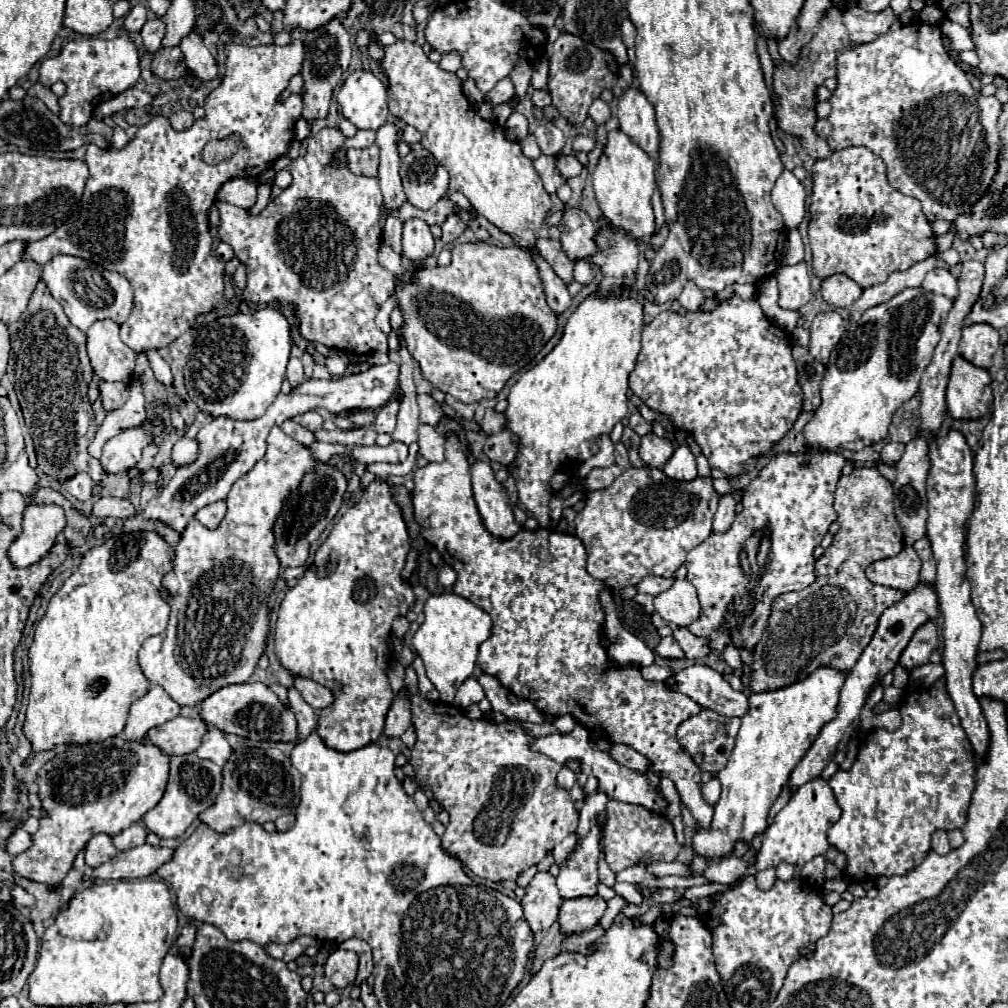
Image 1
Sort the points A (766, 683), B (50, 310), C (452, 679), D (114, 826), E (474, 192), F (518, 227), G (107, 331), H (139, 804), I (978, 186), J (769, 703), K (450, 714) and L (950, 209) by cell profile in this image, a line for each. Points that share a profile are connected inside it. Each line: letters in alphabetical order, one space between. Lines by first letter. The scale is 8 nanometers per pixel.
A
B
C
D H
E F
G
I L
J
K

